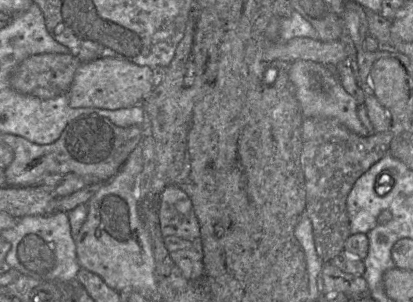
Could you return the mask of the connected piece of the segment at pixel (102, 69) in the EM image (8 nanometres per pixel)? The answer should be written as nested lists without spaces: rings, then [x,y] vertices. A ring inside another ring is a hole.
[[[103,58],[82,66],[70,88],[70,96],[77,107],[96,107],[118,110],[137,106],[155,87],[154,69],[127,60]]]

